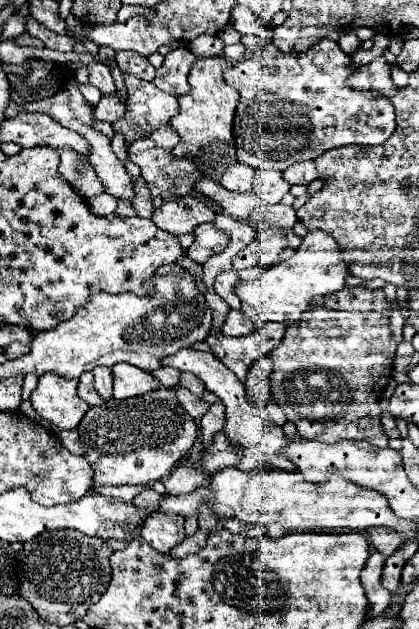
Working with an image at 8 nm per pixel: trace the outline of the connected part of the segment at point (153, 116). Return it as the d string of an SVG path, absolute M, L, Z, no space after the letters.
M124 74L124 82L128 88L128 104L124 118L122 122L116 122L116 128L124 134L126 142L148 136L152 128L166 124L178 114L176 96L130 74Z

